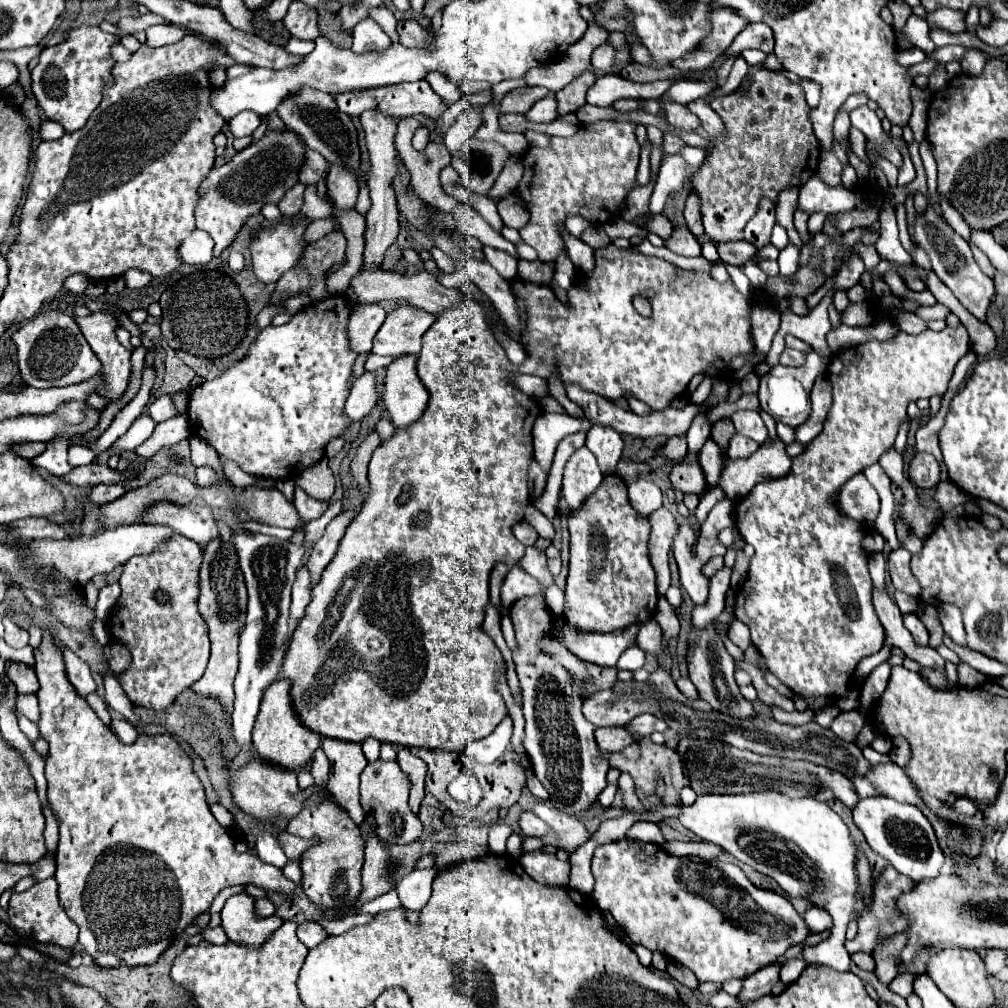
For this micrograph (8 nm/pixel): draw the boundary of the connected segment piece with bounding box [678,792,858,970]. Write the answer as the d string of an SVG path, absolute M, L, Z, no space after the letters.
M752 792L730 796L706 794L698 796L690 806L680 804L680 808L680 824L702 838L702 842L722 846L736 860L776 880L788 896L806 898L826 910L834 920L830 936L816 946L806 947L802 956L806 964L850 970L845 941L846 926L854 918L858 846L848 826L826 802L816 798L788 798L776 792Z

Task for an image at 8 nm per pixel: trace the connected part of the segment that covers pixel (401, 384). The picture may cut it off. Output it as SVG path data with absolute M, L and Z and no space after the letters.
M400 356L386 368L382 400L396 428L410 426L422 416L428 404L428 390L416 376L416 356Z

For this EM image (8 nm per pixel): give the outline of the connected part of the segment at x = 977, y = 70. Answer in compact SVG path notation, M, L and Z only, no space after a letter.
M970 48L970 50L966 50L966 54L962 56L960 64L962 64L964 74L968 74L968 76L980 76L982 70L984 70L984 64L986 64L986 54L984 54L982 50Z

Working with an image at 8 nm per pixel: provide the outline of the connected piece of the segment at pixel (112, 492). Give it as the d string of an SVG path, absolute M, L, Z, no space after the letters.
M98 484L90 492L90 500L94 500L94 504L106 504L116 500L122 494L124 494L124 488L120 484Z

